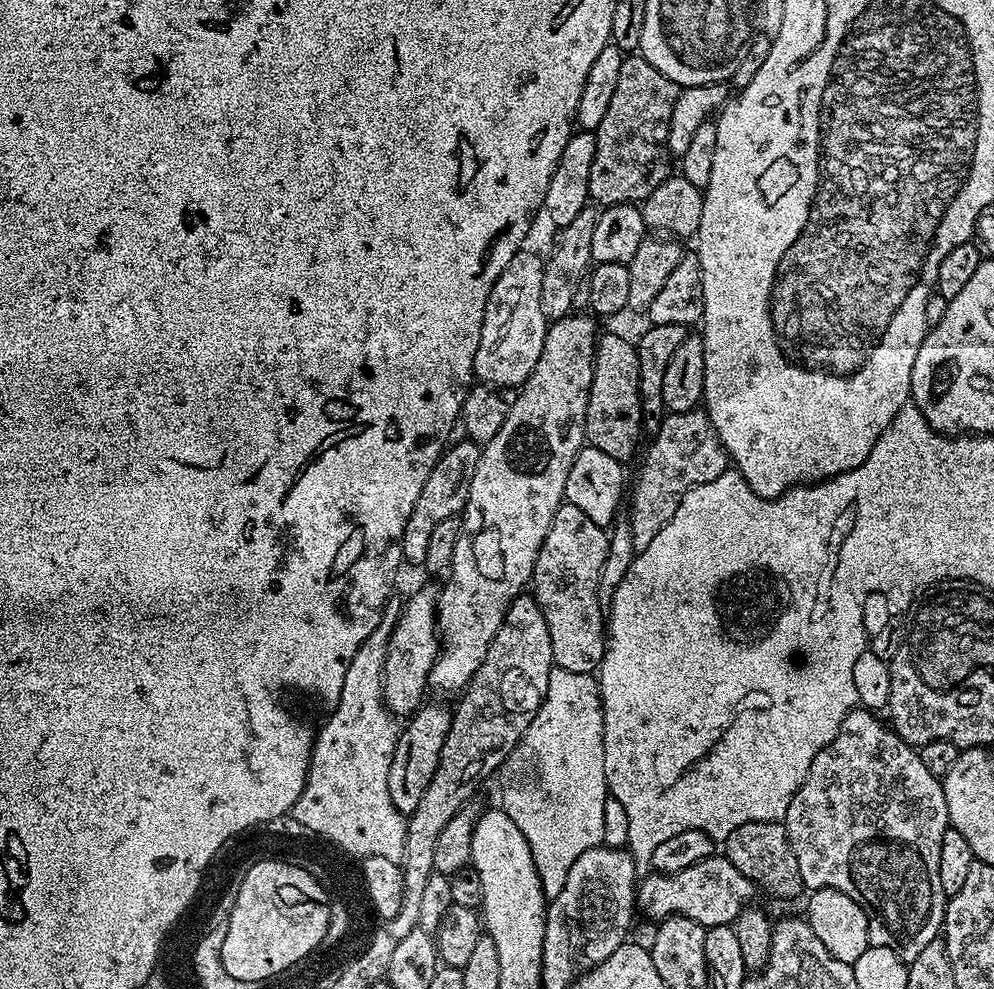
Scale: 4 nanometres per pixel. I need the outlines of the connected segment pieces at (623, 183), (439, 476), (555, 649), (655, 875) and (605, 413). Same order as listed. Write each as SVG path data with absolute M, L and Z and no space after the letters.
M625 55L622 70L618 70L617 86L610 97L610 106L594 130L596 157L590 165L588 194L593 201L597 200L597 205L642 202L668 179L670 118L680 89L681 85L666 78L662 70L654 70L644 56Z
M467 438L458 440L449 443L444 449L434 470L430 470L430 478L426 478L426 486L422 486L422 494L418 494L418 502L414 502L414 510L410 510L406 530L400 539L400 555L405 565L423 566L432 531L441 522L446 522L446 518L460 516L466 506L470 494L470 482L474 482L474 470L478 470L481 445Z
M565 502L554 514L542 550L538 550L530 592L550 630L553 665L562 670L595 673L604 661L606 612L600 609L600 575L608 557L608 538L601 525L590 522L578 506Z
M714 854L686 870L677 872L653 871L639 881L636 890L636 908L652 922L659 922L668 916L685 916L694 918L705 930L723 924L732 924L741 911L753 903L752 895L758 889L744 877L723 854Z
M601 335L596 341L594 378L590 382L586 402L584 435L587 443L593 448L603 450L605 454L610 454L610 458L628 462L640 444L643 426L636 345L624 336Z

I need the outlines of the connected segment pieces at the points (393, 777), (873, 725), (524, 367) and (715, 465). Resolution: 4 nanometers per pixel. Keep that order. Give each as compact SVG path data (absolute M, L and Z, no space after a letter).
M428 704L416 709L412 713L408 724L403 725L397 735L394 754L390 762L390 802L399 812L409 813L418 806L422 794L426 794L426 786L430 786L430 778L434 778L434 770L438 770L438 758L442 754L442 745L446 742L446 734L450 734L452 712L444 709L440 704Z
M863 706L853 708L840 727L840 733L829 742L825 748L818 750L814 762L810 762L810 770L802 782L802 786L794 794L790 806L786 810L782 821L786 834L790 838L790 846L794 850L794 858L798 858L798 874L802 874L802 882L805 889L833 888L842 890L842 894L850 894L854 902L862 906L862 910L868 919L868 943L871 946L886 946L897 952L906 962L918 958L930 942L934 942L941 935L944 926L944 910L946 897L942 878L938 875L938 858L942 851L942 834L946 834L949 828L948 807L946 806L946 794L941 777L930 774L926 770L926 762L922 762L919 751L909 746L900 739L898 733L893 732L887 723L879 720L875 711Z
M521 250L498 274L498 282L490 290L490 298L486 302L486 314L482 322L482 338L478 342L478 350L474 354L472 371L481 385L491 386L497 390L516 390L530 378L538 358L542 354L542 341L546 331L546 317L542 310L542 274L544 260L536 257L529 250Z
M697 406L689 412L668 412L661 419L658 430L651 440L652 445L649 446L648 453L644 456L644 465L641 466L640 474L636 478L636 486L633 490L631 487L630 490L632 505L629 506L628 516L626 516L626 522L632 531L632 541L640 550L647 547L654 538L654 534L658 534L658 530L662 530L662 526L666 526L670 518L674 518L674 510L678 510L682 498L691 488L702 486L706 482L714 482L718 474L729 471L730 468L728 451L716 437L714 426L703 407Z

